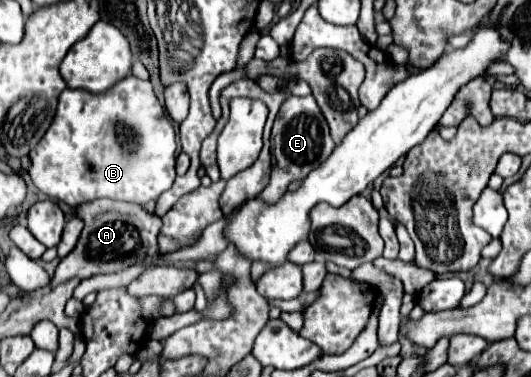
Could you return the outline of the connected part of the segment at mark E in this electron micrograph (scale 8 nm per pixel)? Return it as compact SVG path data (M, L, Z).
M290 95L280 105L280 111L272 127L272 175L270 175L270 183L260 193L260 199L264 203L276 203L292 181L304 179L312 169L316 169L332 153L334 147L336 145L330 137L328 123L320 107L316 105L316 99L312 95L308 97Z

